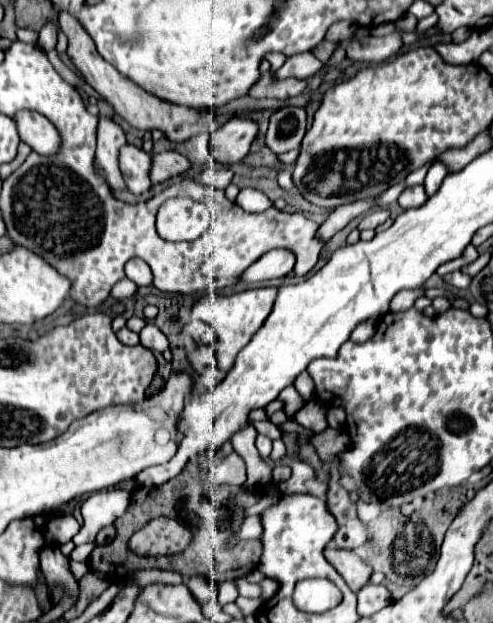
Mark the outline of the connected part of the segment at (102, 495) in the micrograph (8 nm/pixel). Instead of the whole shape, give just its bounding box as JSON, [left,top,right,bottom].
[72,490,130,546]

